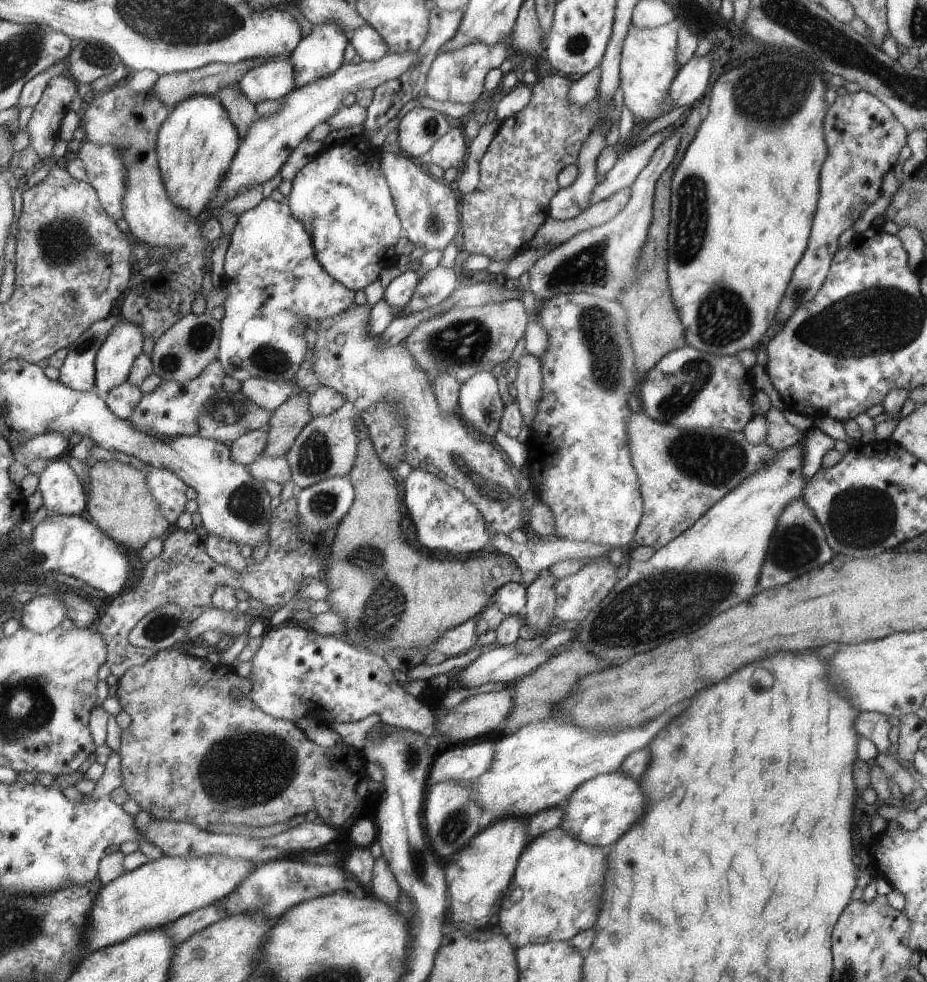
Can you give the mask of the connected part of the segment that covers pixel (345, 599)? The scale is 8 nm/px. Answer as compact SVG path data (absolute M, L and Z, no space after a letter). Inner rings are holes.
M360 416L357 422L360 445L357 448L357 458L353 470L349 472L355 488L355 499L350 510L336 527L337 539L334 540L333 551L327 560L326 582L329 588L325 600L330 604L330 610L346 621L345 638L361 649L378 654L398 653L408 651L414 646L427 647L444 632L476 618L500 588L510 581L521 582L522 572L517 561L500 552L491 552L471 560L451 556L444 560L434 560L424 556L416 548L408 546L402 538L400 530L400 502L396 480L390 470L382 464L368 427Z

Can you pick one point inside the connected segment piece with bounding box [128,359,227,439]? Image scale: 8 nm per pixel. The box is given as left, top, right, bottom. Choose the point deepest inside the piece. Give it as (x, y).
(172, 409)

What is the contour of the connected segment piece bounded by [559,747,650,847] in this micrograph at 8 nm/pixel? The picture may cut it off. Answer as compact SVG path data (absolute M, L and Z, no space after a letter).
M641 748L630 754L618 771L598 775L582 783L563 805L565 816L559 826L579 841L595 847L614 844L644 812L646 796L640 790L639 780L648 768L649 760L649 750Z

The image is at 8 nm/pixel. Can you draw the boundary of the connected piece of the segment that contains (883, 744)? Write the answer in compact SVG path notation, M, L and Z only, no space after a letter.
M862 711L856 717L854 727L860 736L872 740L878 751L887 751L891 743L888 739L888 731L892 727L885 714L876 711Z

